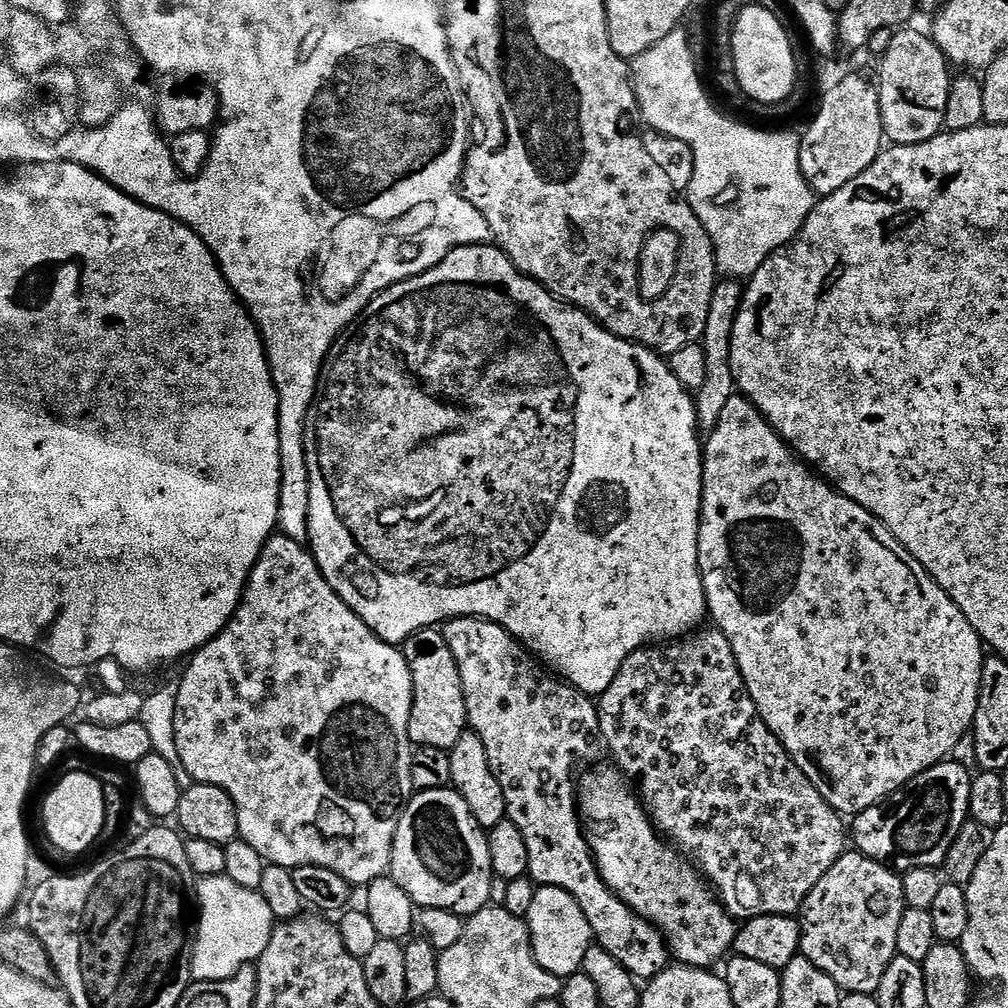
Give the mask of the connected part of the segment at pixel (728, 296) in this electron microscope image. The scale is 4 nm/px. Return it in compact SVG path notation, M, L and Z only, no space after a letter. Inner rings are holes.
M724 278L717 283L714 298L710 298L710 314L706 314L706 330L702 347L706 358L706 374L700 388L695 389L696 421L700 424L701 433L711 432L722 418L722 410L732 396L737 395L736 379L730 366L730 342L734 334L734 322L738 318L740 303L744 297L745 285L736 278Z

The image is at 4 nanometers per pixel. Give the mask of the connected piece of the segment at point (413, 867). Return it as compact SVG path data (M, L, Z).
M449 786L416 792L400 813L392 847L392 879L422 908L450 910L467 918L489 907L491 880L488 832L470 814L470 806Z

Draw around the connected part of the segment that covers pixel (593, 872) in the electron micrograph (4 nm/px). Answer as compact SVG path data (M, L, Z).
M460 616L449 620L442 628L450 654L458 666L462 678L462 690L466 698L468 728L482 738L486 746L486 758L490 758L490 770L502 786L506 798L507 819L518 826L522 838L526 838L527 875L537 885L545 888L566 890L582 906L582 914L590 922L593 941L606 954L622 962L624 972L636 977L637 981L647 982L657 976L661 970L669 967L670 953L663 934L656 926L633 912L626 902L622 902L606 886L588 849L588 839L584 836L581 817L578 815L578 800L574 795L574 776L572 771L579 760L591 754L588 743L600 730L600 714L593 697L573 688L571 684L546 674L545 669L534 659L531 652L515 640L504 628L490 620L478 616Z

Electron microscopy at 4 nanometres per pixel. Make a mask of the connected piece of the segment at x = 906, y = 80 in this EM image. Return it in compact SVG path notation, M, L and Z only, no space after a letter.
M912 26L893 31L892 41L884 56L879 57L880 109L885 137L893 145L917 144L945 131L946 102L954 79L948 59L933 42L931 35L915 32Z

